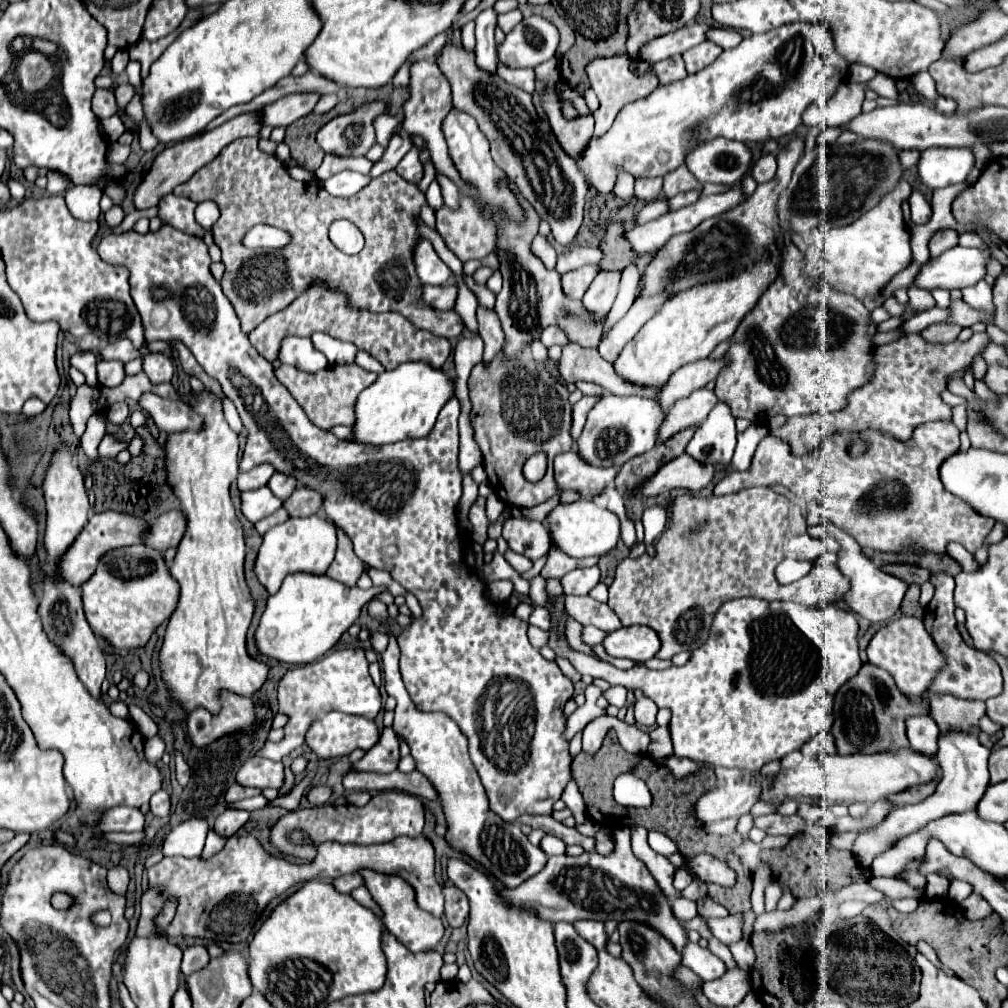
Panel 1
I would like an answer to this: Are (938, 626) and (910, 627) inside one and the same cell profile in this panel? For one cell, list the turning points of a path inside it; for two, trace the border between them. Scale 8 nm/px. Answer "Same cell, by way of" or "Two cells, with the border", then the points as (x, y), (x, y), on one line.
Two cells, with the border (923, 619), (925, 628), (947, 659), (947, 665), (942, 669), (940, 675), (936, 677), (936, 681), (932, 683), (932, 686), (929, 686), (928, 692)

